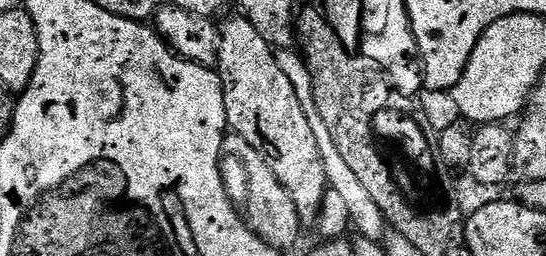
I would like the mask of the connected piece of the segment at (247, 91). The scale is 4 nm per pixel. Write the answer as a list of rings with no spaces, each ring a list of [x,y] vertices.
[[[245,30],[236,32],[233,36],[224,36],[220,45],[216,48],[216,68],[214,76],[218,81],[220,93],[224,96],[223,119],[249,144],[257,148],[262,155],[268,156],[268,164],[271,175],[275,176],[277,182],[288,193],[288,196],[296,205],[297,213],[301,217],[308,216],[317,211],[323,205],[326,185],[322,180],[322,172],[314,160],[312,136],[313,125],[307,116],[304,115],[304,108],[295,97],[279,90],[278,76],[275,66],[270,64],[270,46],[262,39],[257,32]]]

